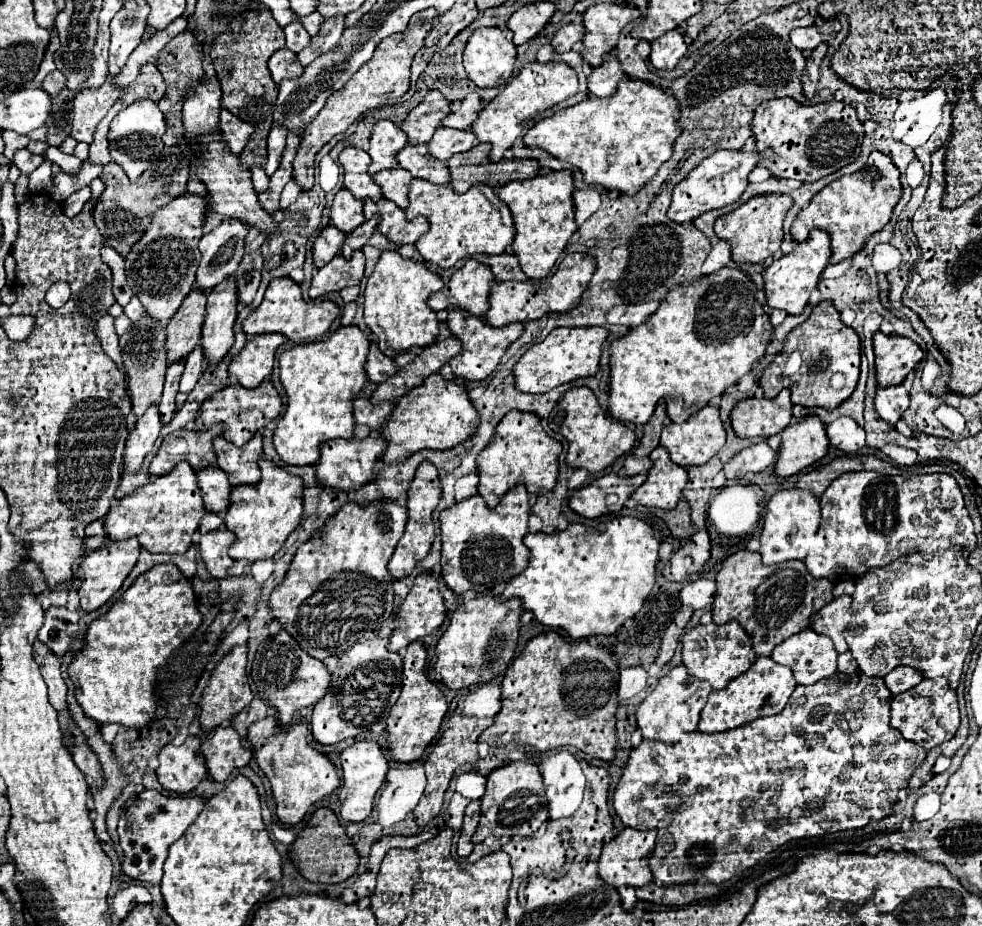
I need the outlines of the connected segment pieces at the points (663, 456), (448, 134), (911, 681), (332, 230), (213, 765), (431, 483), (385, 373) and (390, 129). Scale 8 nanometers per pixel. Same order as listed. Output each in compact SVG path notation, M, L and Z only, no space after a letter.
M656 447L650 453L650 459L652 469L648 471L648 479L634 491L632 499L636 499L640 505L646 507L674 509L688 481L686 469L672 463L664 447Z
M438 127L432 141L428 143L428 149L432 157L440 161L448 161L456 153L464 153L472 149L478 143L476 135L472 131L458 131L450 127Z
M906 665L894 667L894 669L884 677L886 687L892 691L892 695L898 695L898 693L904 693L904 691L912 689L912 687L918 685L922 679L924 679L924 675L922 675L918 669L912 669L912 667L906 667Z
M328 225L320 235L318 239L314 241L314 247L312 247L312 255L314 255L314 265L316 267L322 267L324 263L328 263L332 257L338 255L340 247L344 245L346 241L346 233L336 229L334 225Z
M216 727L212 737L202 743L200 753L214 781L226 781L234 769L248 765L252 757L252 751L242 745L240 735L232 727Z
M424 461L420 463L420 467L416 469L416 477L412 481L412 487L408 489L408 523L406 523L406 531L402 535L402 539L398 541L396 545L396 551L388 563L388 571L394 579L402 579L406 575L410 575L416 567L418 561L422 561L432 543L434 543L434 523L432 523L432 511L436 509L436 505L440 503L440 497L442 497L442 487L440 487L440 477L436 473L436 467L430 463L430 461Z
M372 343L372 345L370 345L370 353L368 353L368 361L366 361L364 369L366 369L366 375L368 375L370 381L382 383L382 381L386 381L388 377L392 377L400 367L396 365L394 359L386 357L386 355L378 349L376 343Z
M384 119L378 121L372 129L372 139L370 139L370 157L372 157L372 165L370 165L370 175L382 171L382 169L392 169L398 167L396 161L396 153L408 143L406 133L394 125L392 121Z

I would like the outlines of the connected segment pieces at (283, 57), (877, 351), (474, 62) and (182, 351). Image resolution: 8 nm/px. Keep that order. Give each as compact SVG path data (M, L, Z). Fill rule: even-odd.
M280 49L276 51L270 61L268 61L272 79L276 85L280 85L284 79L296 79L300 77L300 73L304 71L296 59L296 53L292 53L290 49Z
M874 333L874 355L876 355L876 381L880 387L900 385L906 375L924 357L922 349L904 337Z
M482 27L472 33L464 49L464 67L468 77L478 87L498 87L504 85L514 71L516 63L516 45L512 43L512 33L500 27Z
M192 289L184 299L184 305L176 311L166 327L166 347L168 365L172 361L184 359L200 343L200 329L206 313L206 293Z

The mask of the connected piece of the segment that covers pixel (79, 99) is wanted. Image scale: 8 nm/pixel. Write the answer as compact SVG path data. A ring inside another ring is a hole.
M108 75L106 81L96 89L82 89L74 99L74 119L72 119L72 137L76 141L90 143L100 119L110 111L110 107L126 93L126 87L114 85L114 75Z

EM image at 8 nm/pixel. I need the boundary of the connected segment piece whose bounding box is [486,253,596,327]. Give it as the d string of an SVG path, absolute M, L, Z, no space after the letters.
M570 253L560 263L558 271L552 277L540 281L538 285L534 281L532 283L528 281L526 283L516 283L516 281L496 283L490 291L490 309L486 313L486 323L492 327L504 327L512 321L526 323L532 319L540 319L542 315L548 315L550 311L552 313L572 311L580 303L584 291L588 289L594 269L596 269L596 257L582 255L582 253Z

